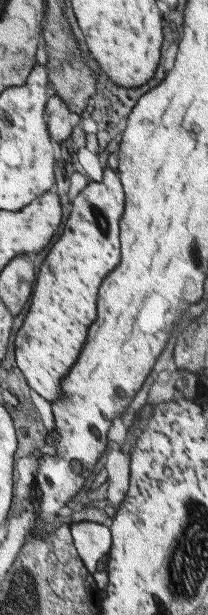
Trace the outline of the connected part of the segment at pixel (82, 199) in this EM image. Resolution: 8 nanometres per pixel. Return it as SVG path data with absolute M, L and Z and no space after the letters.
M107 167L104 181L92 181L75 198L73 212L71 213L66 231L62 239L56 242L56 247L46 258L46 263L40 273L40 281L34 295L32 313L24 325L24 329L18 335L18 363L28 375L28 384L32 390L40 391L45 399L54 403L62 399L65 394L64 381L72 367L77 365L90 335L90 327L98 321L98 301L100 301L100 289L106 281L106 277L112 274L122 264L122 228L121 223L127 210L127 191L120 173Z

